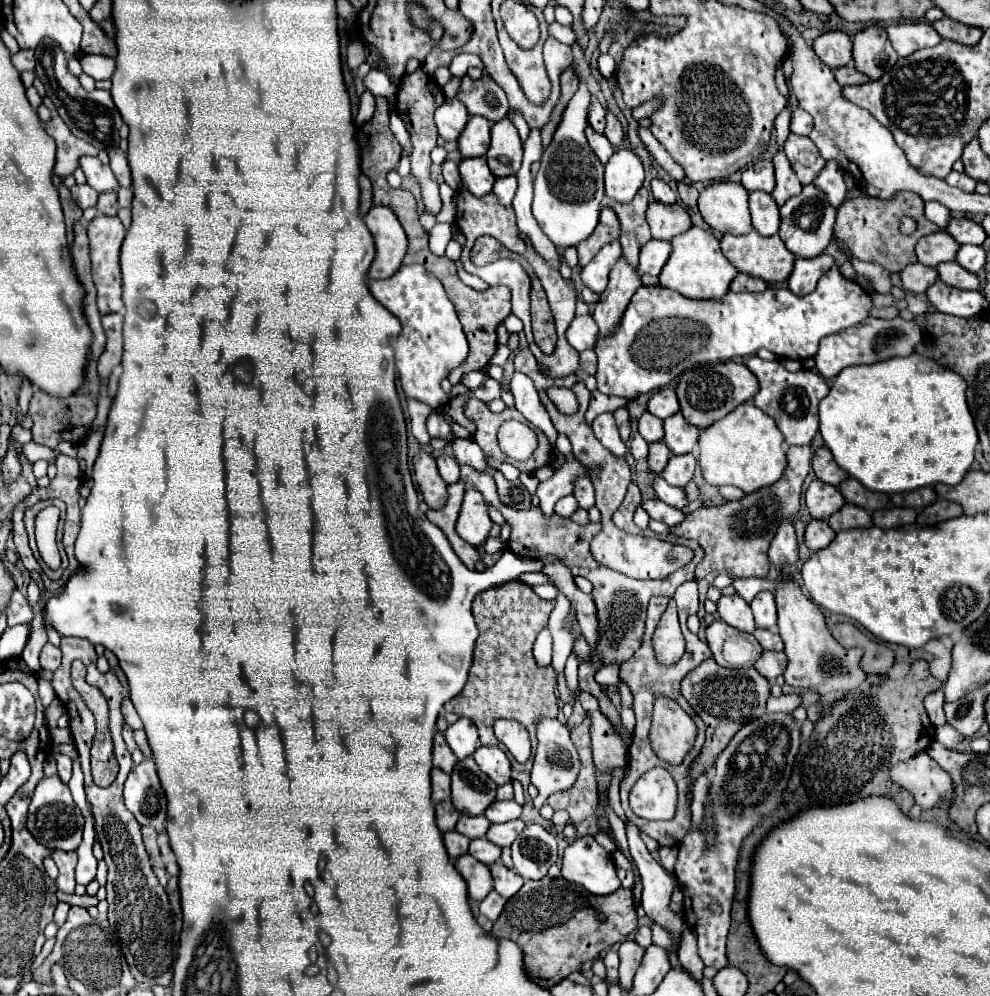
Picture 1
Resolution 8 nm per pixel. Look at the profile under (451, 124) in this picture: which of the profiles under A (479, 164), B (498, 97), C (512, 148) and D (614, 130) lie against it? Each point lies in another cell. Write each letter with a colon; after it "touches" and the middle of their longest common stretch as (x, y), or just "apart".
A: apart
B: touches (464, 105)
C: apart
D: apart

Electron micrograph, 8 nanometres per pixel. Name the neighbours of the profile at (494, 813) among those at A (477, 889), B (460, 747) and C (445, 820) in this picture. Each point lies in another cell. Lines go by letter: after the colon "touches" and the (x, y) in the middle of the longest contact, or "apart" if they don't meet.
A: apart
B: apart
C: apart

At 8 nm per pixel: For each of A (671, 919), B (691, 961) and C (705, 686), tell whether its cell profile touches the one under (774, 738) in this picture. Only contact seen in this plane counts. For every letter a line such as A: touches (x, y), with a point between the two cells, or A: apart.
A: touches (683, 920)
B: touches (697, 945)
C: touches (734, 735)

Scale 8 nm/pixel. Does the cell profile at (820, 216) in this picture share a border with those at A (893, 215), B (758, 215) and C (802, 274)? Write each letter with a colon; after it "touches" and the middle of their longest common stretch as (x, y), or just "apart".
A: touches (834, 224)
B: touches (779, 220)
C: touches (810, 257)

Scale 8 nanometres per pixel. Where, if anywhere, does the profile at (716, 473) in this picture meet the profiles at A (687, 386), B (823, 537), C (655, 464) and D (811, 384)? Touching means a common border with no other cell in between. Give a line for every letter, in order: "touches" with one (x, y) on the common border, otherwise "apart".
A: touches (726, 415)
B: apart
C: apart
D: touches (772, 420)

